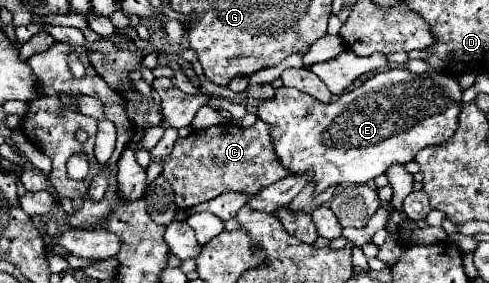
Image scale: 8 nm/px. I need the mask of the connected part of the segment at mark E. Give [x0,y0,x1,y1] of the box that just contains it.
[258,67,462,193]

